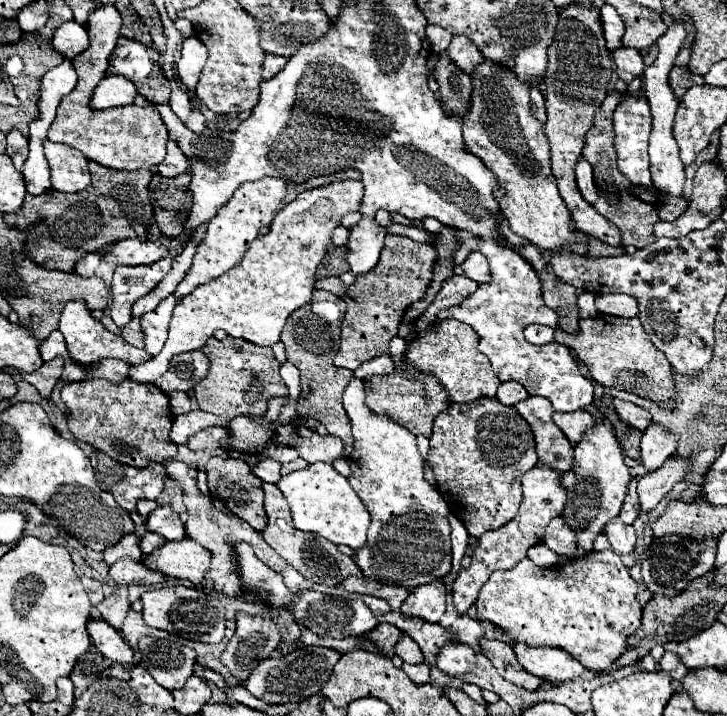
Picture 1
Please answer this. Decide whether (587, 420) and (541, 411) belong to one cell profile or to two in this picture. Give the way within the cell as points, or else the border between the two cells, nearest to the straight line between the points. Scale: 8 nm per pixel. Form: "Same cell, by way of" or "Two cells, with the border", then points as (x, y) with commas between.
Two cells, with the border (554, 411), (552, 415), (553, 422), (563, 431), (567, 440), (574, 445)

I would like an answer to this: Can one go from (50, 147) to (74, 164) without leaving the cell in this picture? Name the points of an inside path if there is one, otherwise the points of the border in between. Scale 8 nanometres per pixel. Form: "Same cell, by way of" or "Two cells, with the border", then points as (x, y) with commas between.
Same cell, by way of (63, 154)

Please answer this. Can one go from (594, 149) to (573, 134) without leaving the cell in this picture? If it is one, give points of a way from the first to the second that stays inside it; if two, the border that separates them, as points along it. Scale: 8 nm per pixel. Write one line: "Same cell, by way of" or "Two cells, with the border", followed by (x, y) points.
Two cells, with the border (582, 157), (585, 138), (587, 132), (592, 128), (596, 109), (608, 95)

